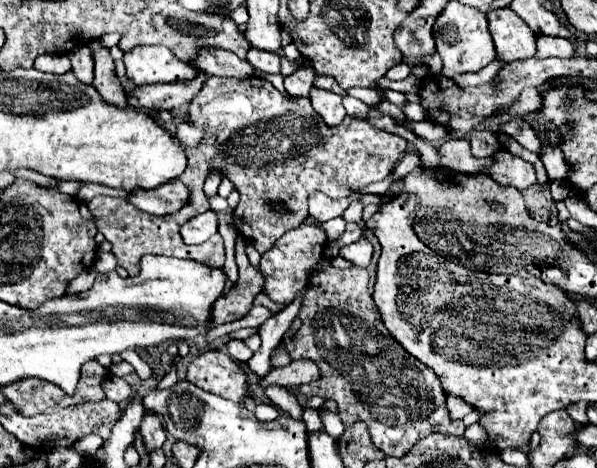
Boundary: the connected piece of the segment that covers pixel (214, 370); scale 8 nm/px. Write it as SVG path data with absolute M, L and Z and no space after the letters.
M208 350L188 364L186 378L198 388L240 402L250 394L244 370L224 352Z

